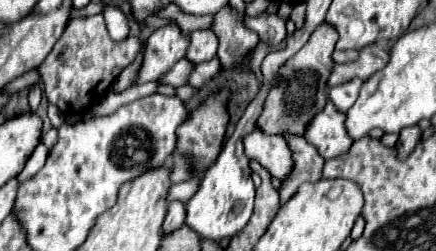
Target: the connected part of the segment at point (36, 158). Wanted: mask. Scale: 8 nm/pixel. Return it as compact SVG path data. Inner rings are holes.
M39 143L39 145L37 145L37 149L33 151L33 155L27 159L25 169L17 175L19 183L23 183L23 181L31 179L31 177L33 177L33 175L43 167L43 163L45 163L45 159L47 159L47 155L49 155L49 151L45 149L45 145L43 145L43 143Z

